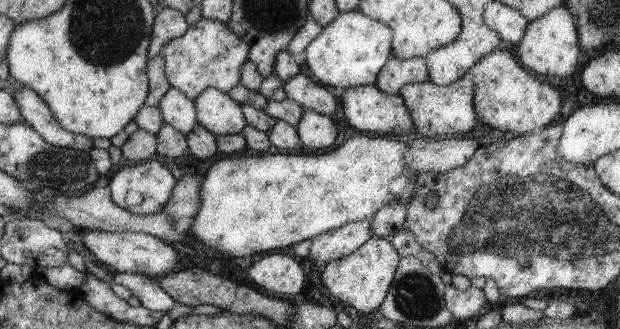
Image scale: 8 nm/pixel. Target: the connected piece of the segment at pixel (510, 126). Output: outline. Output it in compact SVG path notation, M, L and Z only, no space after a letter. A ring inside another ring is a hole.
M493 51L483 59L479 59L471 67L469 74L475 80L474 108L479 120L491 126L503 135L530 135L537 128L549 127L557 118L561 108L559 92L549 86L549 82L541 82L525 70L511 51Z

